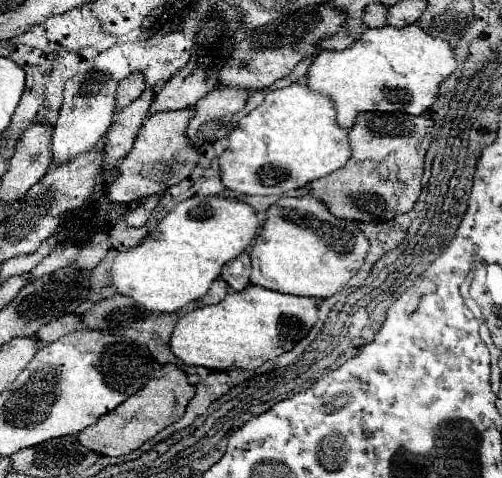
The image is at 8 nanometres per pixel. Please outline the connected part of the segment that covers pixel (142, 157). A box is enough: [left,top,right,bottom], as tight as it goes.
[108,110,198,202]

